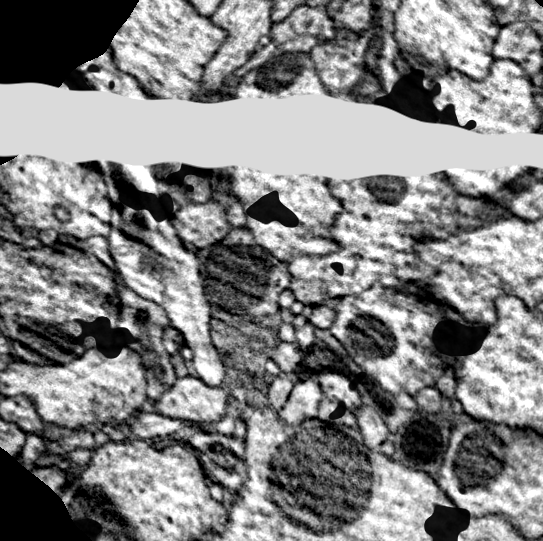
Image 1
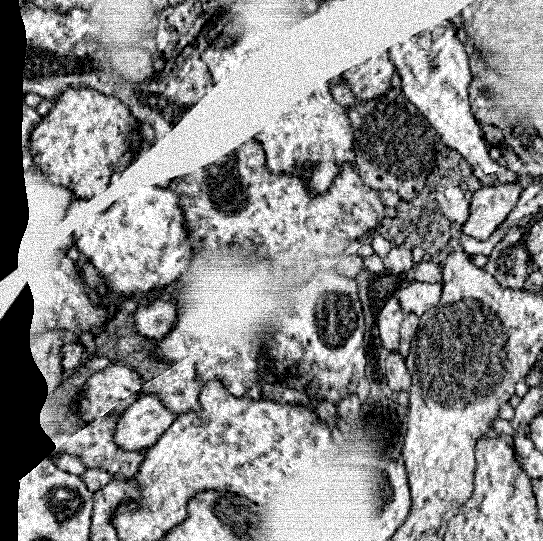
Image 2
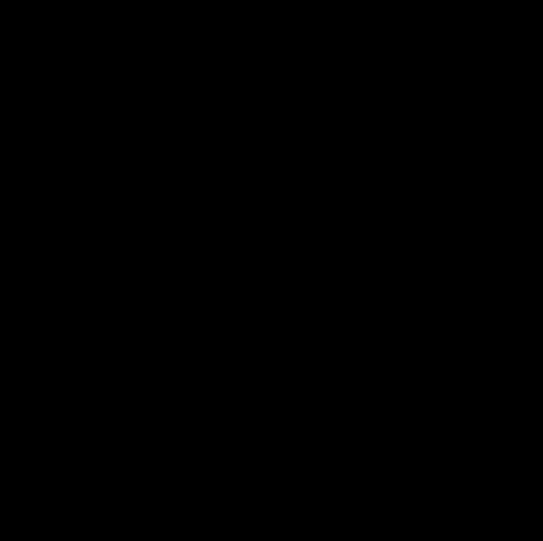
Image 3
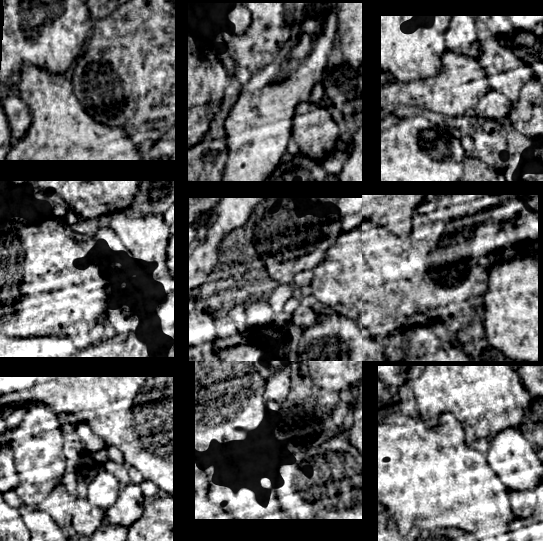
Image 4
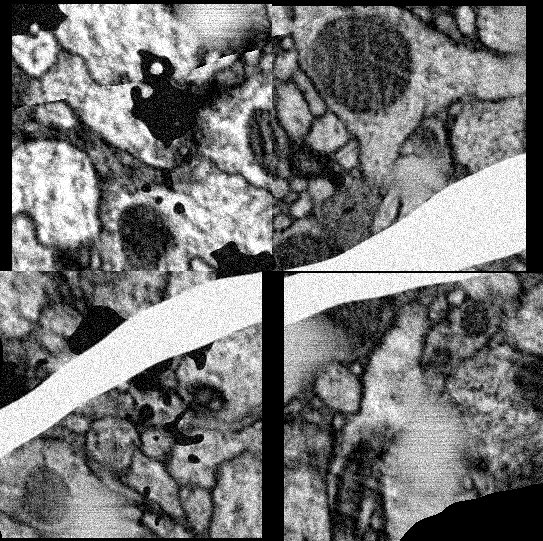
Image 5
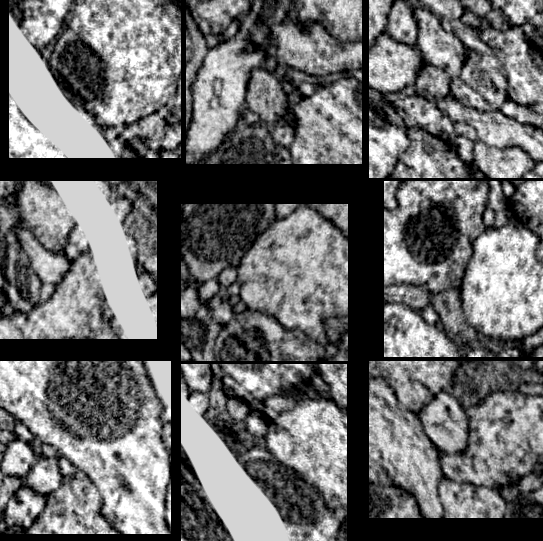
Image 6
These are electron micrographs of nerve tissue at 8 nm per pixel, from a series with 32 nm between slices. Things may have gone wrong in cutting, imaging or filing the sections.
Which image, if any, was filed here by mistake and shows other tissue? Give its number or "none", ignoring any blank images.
none

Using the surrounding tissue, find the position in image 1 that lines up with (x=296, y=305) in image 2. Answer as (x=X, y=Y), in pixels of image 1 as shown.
(x=385, y=302)

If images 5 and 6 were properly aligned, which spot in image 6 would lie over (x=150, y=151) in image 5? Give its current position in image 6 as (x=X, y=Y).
(x=403, y=323)

